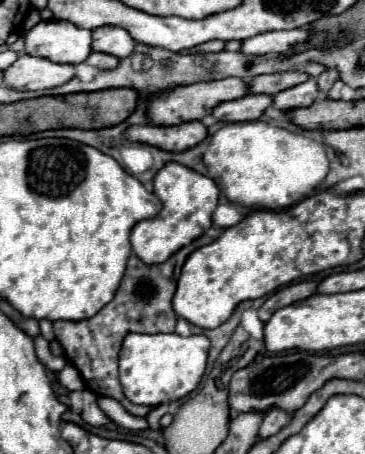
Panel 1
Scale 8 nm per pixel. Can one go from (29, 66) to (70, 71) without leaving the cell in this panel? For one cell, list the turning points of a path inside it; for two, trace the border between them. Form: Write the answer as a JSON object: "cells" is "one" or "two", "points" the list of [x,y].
{"cells":"one","points":[[50,71]]}

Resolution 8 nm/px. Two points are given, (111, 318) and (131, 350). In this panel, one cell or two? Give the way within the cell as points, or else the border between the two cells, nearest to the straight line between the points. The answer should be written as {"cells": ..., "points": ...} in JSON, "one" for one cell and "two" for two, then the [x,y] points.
{"cells":"two","points":[[155,409],[149,406],[134,404],[124,396],[119,379],[118,346],[121,346],[124,338],[131,333],[159,334],[175,332]]}

